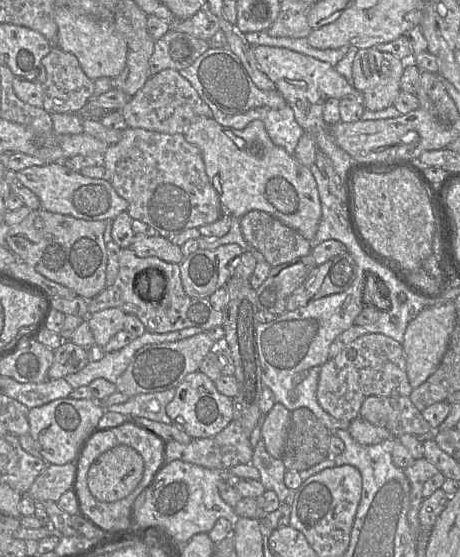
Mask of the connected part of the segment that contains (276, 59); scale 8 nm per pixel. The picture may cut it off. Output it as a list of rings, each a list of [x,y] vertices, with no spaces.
[[[259,45],[251,48],[259,69],[275,84],[305,131],[295,148],[295,158],[307,167],[315,164],[318,147],[312,133],[318,126],[330,126],[323,120],[325,103],[330,98],[341,99],[346,95],[354,95],[358,102],[362,102],[361,94],[327,62],[281,47]]]

